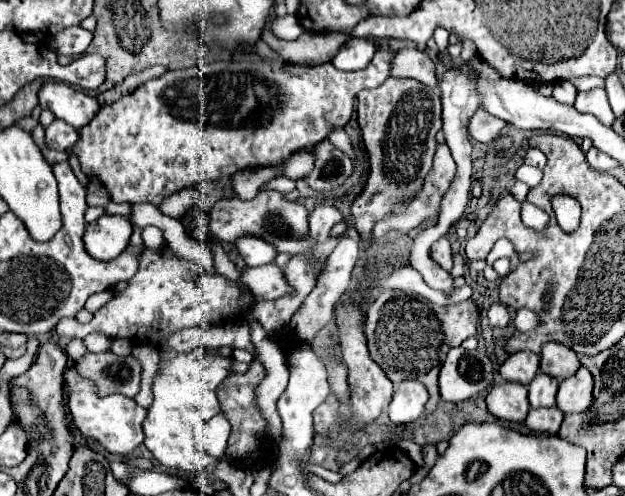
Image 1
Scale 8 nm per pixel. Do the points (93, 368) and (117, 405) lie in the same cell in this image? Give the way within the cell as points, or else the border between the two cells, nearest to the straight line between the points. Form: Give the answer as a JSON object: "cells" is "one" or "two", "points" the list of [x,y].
{"cells":"two","points":[[75,365],[77,371],[83,377],[87,377],[87,379],[95,382],[100,396],[121,394],[125,397],[135,398]]}

